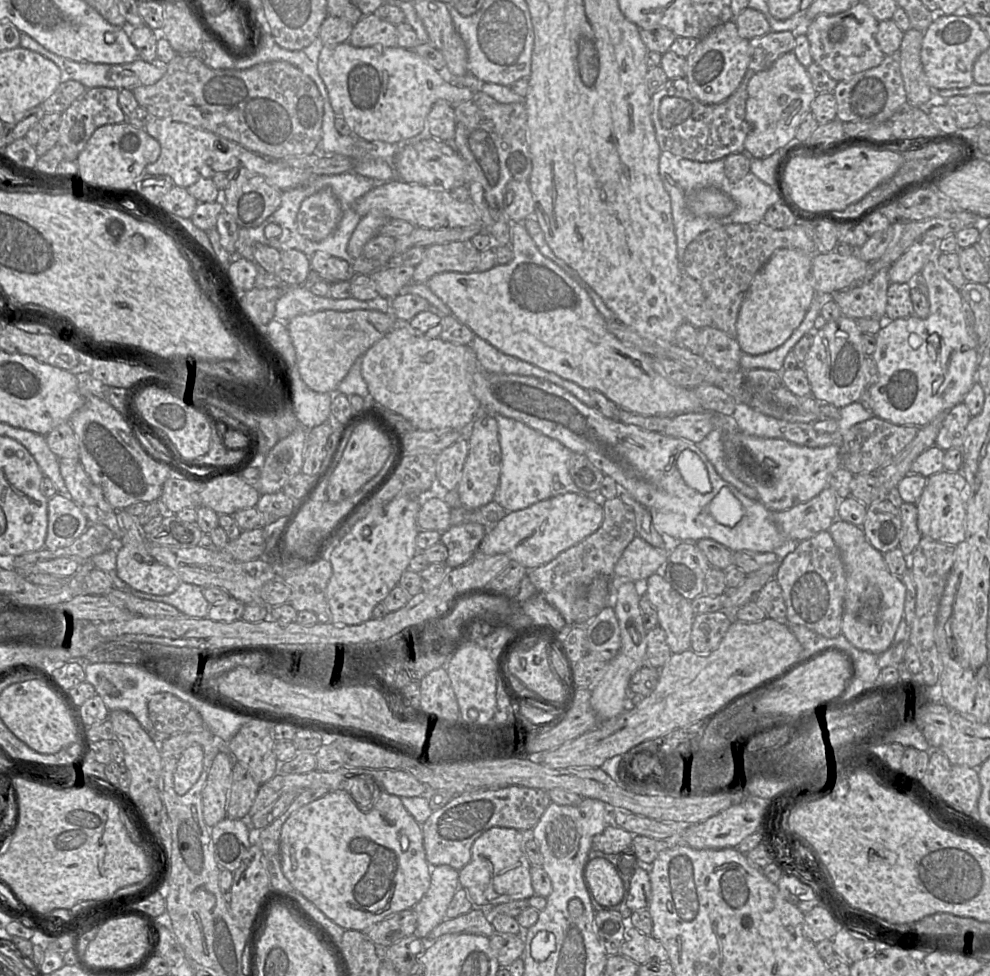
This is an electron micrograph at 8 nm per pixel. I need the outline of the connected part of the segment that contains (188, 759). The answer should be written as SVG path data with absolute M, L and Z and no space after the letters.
M200 745L186 748L174 772L174 790L179 796L185 795L198 781L203 770L203 749Z

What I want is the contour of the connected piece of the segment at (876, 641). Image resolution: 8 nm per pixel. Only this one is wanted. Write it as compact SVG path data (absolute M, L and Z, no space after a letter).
M836 519L828 532L840 551L845 567L841 634L856 648L881 654L891 646L904 617L906 587L899 578L890 573L884 554L870 544L861 527Z

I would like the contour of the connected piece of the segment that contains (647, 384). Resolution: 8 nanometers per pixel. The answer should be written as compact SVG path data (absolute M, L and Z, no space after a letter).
M512 222L511 248L513 251L513 259L508 264L497 264L492 269L485 272L442 272L432 276L426 282L426 285L450 308L452 315L455 318L457 318L462 324L468 326L476 336L484 339L502 353L514 356L545 371L552 372L557 376L571 381L586 390L596 390L598 392L601 392L610 401L615 403L620 409L625 409L632 413L640 414L643 416L676 416L682 413L700 412L703 410L701 407L701 401L696 396L692 388L683 388L671 384L668 380L666 380L663 376L661 376L653 369L652 357L623 344L614 335L608 332L606 328L606 320L594 306L587 291L583 289L576 281L574 281L557 264L542 255L530 237L529 233L527 232L524 224L521 222Z

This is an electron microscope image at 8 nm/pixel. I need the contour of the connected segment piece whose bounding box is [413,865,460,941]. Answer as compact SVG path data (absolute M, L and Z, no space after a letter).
M449 865L432 866L430 886L413 907L417 920L414 935L427 941L432 929L446 919L446 910L459 887L459 870Z

